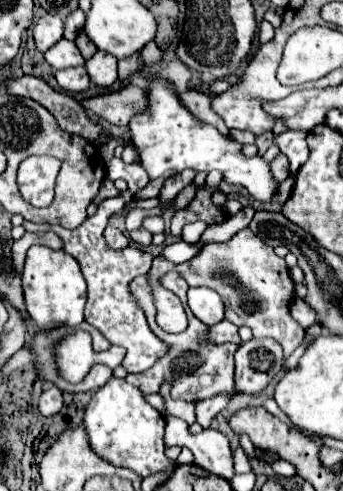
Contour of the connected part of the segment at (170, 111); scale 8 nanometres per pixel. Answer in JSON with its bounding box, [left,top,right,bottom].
[129,78,277,202]

